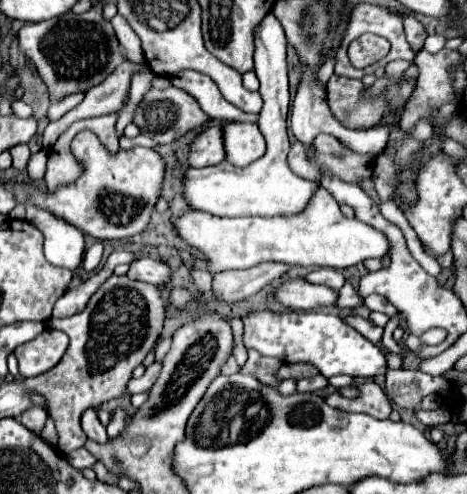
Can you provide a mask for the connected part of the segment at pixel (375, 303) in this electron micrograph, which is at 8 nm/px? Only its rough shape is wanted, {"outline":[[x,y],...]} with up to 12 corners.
{"outline":[[369,295],[365,299],[371,311],[381,311],[389,317],[397,313],[385,297]]}

